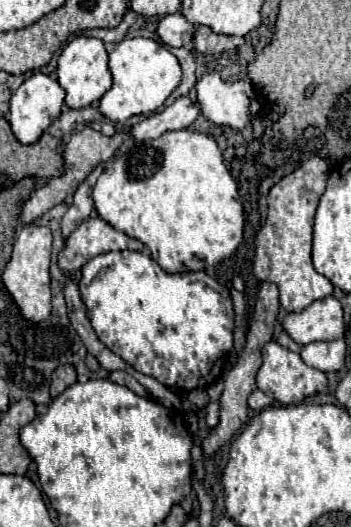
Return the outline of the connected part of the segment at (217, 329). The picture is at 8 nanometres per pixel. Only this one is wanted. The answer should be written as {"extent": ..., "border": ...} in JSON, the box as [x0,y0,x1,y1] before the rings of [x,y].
{"extent":[79,250,235,390],"border":[[[123,250],[99,254],[89,260],[81,268],[79,292],[99,340],[135,370],[153,376],[167,388],[181,390],[205,388],[219,378],[225,356],[233,348],[235,312],[229,290],[215,278],[205,272],[169,274],[149,254]]]}

